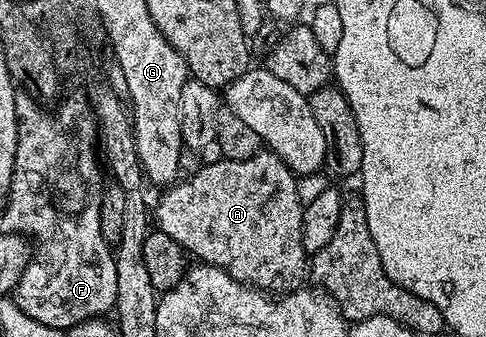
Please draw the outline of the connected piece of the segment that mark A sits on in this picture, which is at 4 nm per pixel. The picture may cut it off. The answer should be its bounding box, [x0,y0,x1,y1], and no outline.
[154,148,310,296]

